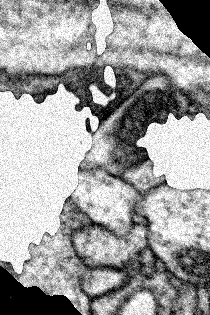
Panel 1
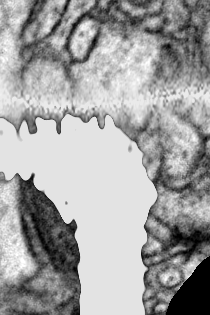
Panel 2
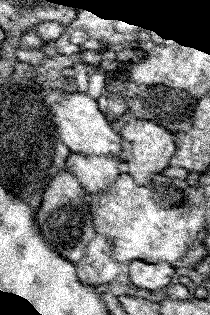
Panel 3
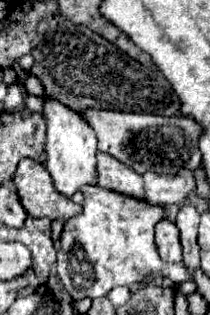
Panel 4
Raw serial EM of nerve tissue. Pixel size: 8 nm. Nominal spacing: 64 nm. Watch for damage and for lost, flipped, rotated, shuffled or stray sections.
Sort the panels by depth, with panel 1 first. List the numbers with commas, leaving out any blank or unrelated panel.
1, 4, 2, 3

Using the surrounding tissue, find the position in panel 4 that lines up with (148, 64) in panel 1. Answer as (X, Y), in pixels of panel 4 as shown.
(204, 111)

